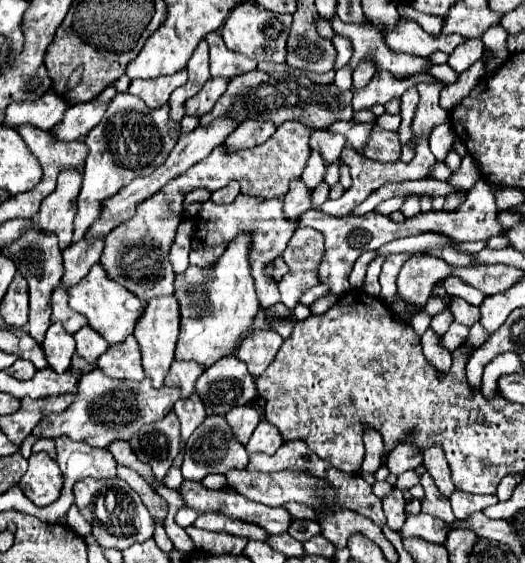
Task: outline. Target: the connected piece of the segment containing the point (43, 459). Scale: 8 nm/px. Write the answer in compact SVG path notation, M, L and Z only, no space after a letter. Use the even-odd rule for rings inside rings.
M46 451L32 455L28 463L28 471L18 487L38 507L54 503L62 491L62 471Z

